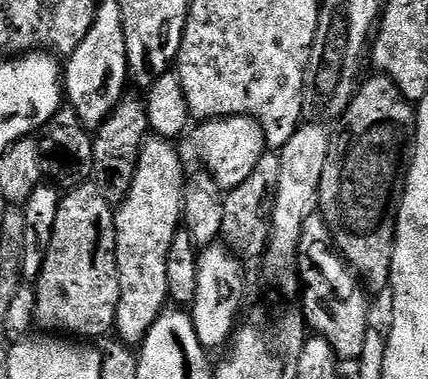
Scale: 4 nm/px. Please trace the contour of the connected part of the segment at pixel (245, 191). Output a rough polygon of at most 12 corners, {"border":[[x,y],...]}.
{"border":[[279,155],[225,197],[221,237],[241,257],[267,253]]}

